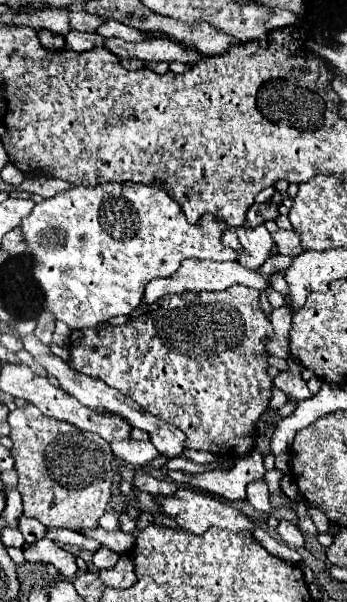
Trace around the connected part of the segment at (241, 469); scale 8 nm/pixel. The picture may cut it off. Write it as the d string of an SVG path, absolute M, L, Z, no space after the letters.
M252 450L236 460L232 470L210 470L202 474L188 475L182 471L170 471L168 476L178 484L200 488L226 500L246 500L246 484L264 476L262 454Z

